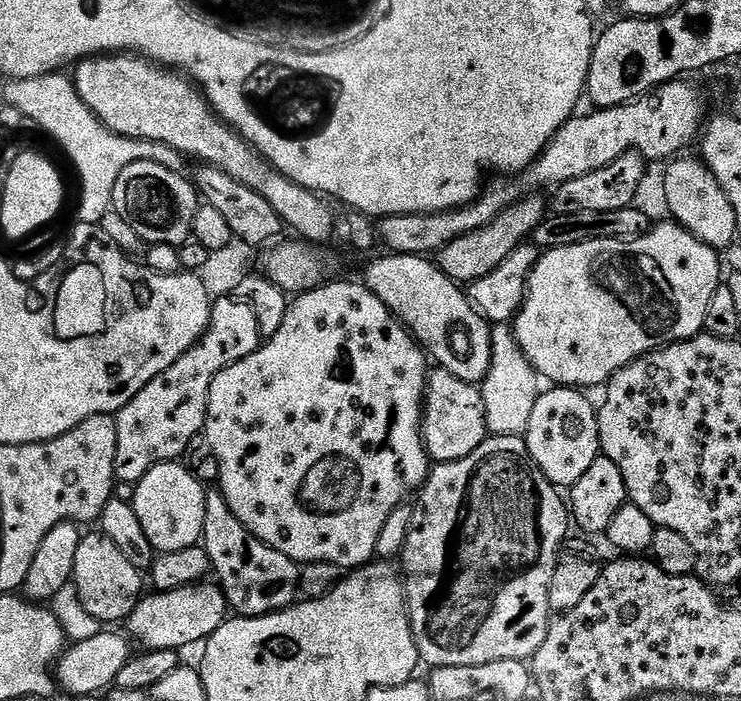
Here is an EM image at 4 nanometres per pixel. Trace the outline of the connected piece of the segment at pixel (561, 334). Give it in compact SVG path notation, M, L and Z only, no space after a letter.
M667 223L649 227L646 235L630 240L587 240L574 246L549 248L541 255L528 275L524 304L514 327L526 358L545 381L577 390L589 390L599 384L601 387L618 369L647 352L704 332L710 298L714 298L714 290L722 287L721 253L694 238L680 224Z

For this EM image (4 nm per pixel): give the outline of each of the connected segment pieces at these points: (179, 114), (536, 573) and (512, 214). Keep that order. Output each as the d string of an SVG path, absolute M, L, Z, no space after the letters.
M109 54L81 60L75 65L74 79L82 102L86 102L86 106L90 106L92 113L110 130L130 138L166 142L166 146L174 146L174 150L178 150L193 161L200 160L196 162L212 164L218 170L230 174L230 178L238 178L238 182L262 194L262 198L266 198L266 202L274 206L274 210L280 216L280 221L291 231L293 228L296 231L293 233L305 242L324 246L327 245L328 239L333 239L334 215L332 216L331 208L333 205L321 193L311 192L309 188L298 186L292 180L287 180L278 169L273 168L247 140L243 140L238 132L235 132L229 124L225 124L212 111L212 106L204 99L203 92L187 75L154 64L135 54Z
M489 435L488 439L482 442L482 446L478 446L478 450L474 450L474 454L466 454L466 458L455 460L454 462L436 464L435 467L429 471L428 479L424 481L422 487L419 489L418 495L420 495L420 497L418 497L417 500L414 500L412 517L410 518L410 530L406 534L406 546L402 553L402 561L404 560L402 579L404 581L404 597L408 603L408 617L412 623L414 642L420 651L421 661L432 668L441 668L442 666L486 666L486 662L502 662L503 660L531 661L532 656L538 650L538 646L542 646L542 642L546 642L546 634L548 633L548 625L550 623L550 613L552 612L552 607L550 606L550 582L554 578L556 558L560 555L560 549L565 547L566 537L569 535L567 532L568 524L570 528L570 512L566 507L565 497L564 500L560 497L563 495L558 491L556 485L551 484L542 474L542 470L538 470L535 464L533 464L532 459L530 458L527 439L518 436Z
M540 194L525 195L524 199L514 206L502 210L502 214L498 218L494 218L492 224L482 226L478 230L470 230L470 234L462 234L462 238L454 238L454 242L450 242L450 246L446 246L438 253L441 270L461 286L470 285L478 278L486 278L486 274L490 274L490 270L496 270L498 266L502 266L502 262L506 262L506 258L510 258L510 254L514 254L516 247L525 243L531 237L534 229L546 218L546 200L543 200L544 198Z

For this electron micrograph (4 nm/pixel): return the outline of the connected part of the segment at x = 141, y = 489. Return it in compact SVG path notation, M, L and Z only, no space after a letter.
M169 462L154 466L134 485L136 493L130 496L138 522L150 538L150 546L163 554L174 550L195 548L204 535L206 518L206 488L192 472L183 468L183 463Z

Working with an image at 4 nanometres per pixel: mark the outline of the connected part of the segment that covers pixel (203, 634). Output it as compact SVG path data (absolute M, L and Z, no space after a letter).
M201 582L169 592L153 591L136 604L126 621L126 632L141 649L181 650L207 641L229 619L230 609L223 590L215 583Z

